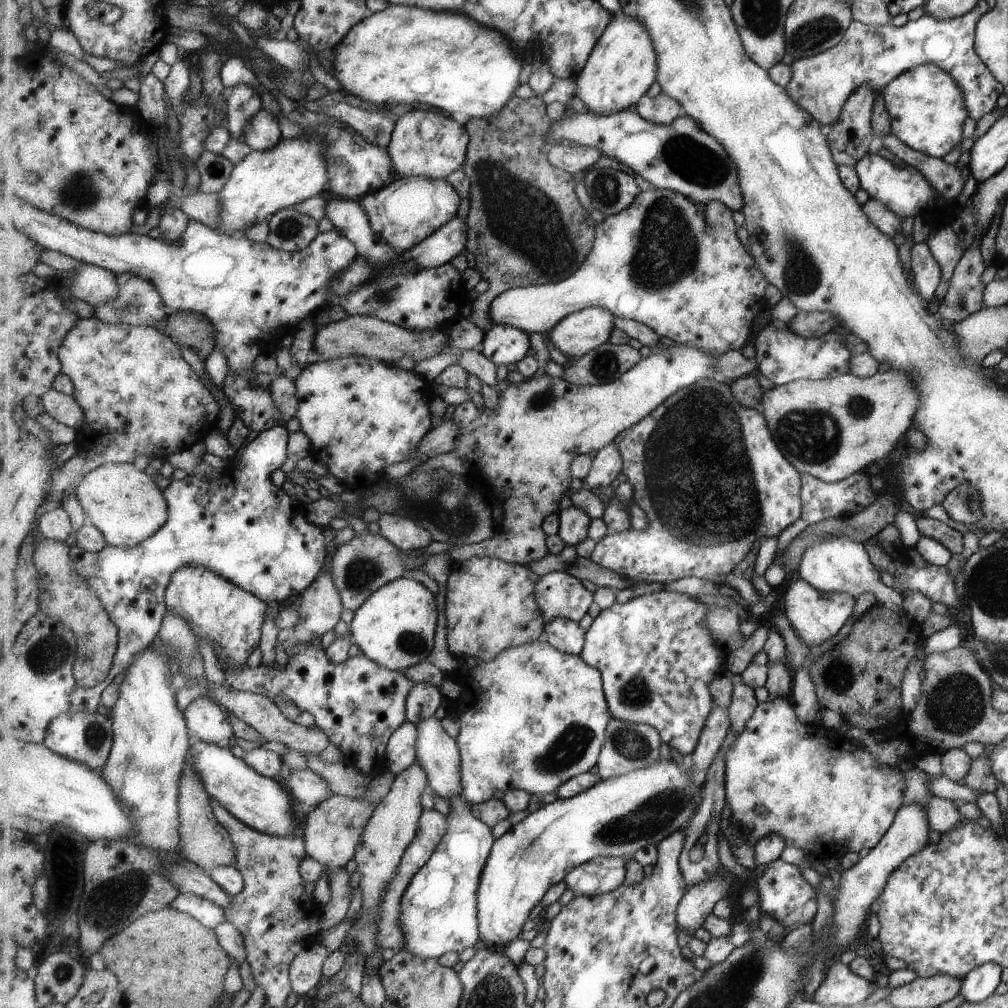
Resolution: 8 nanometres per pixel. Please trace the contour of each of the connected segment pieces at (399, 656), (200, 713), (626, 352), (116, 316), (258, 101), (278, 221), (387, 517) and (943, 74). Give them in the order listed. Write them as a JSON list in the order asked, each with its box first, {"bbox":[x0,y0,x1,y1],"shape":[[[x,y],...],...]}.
[{"bbox":[351,579,438,671],"shape":[[[395,579],[374,592],[355,611],[351,625],[352,642],[371,660],[392,671],[406,671],[431,656],[438,632],[436,594],[414,579]]]},{"bbox":[184,697,235,745],"shape":[[[205,697],[194,700],[184,715],[193,739],[223,745],[235,737],[230,716],[217,701]]]},{"bbox":[564,343,641,386],"shape":[[[603,343],[585,356],[569,359],[564,379],[579,386],[606,385],[619,380],[641,358],[641,352],[629,345]]]},{"bbox":[97,273,173,327],"shape":[[[131,273],[117,276],[119,298],[109,303],[107,308],[99,308],[97,318],[109,324],[154,327],[159,320],[166,319],[173,312],[151,281]]]},{"bbox":[226,83,263,137],"shape":[[[241,83],[229,89],[226,126],[233,137],[244,136],[244,126],[263,106],[261,95],[249,83]]]},{"bbox":[267,207,320,252],"shape":[[[287,207],[269,218],[267,242],[282,251],[297,252],[309,246],[320,233],[319,221],[309,214]]]},{"bbox":[379,513,434,553],"shape":[[[385,513],[380,515],[379,524],[382,534],[405,553],[427,552],[434,538],[428,530],[419,526],[414,520],[399,515]]]},{"bbox":[881,64,968,159],"shape":[[[918,64],[903,71],[882,88],[881,96],[890,116],[891,134],[909,148],[941,159],[961,140],[961,124],[968,115],[963,92],[954,78],[936,64]]]}]

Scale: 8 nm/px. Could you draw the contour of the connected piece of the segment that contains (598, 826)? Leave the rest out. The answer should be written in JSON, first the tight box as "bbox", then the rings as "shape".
{"bbox":[478,760,705,946],"shape":[[[659,760],[644,769],[634,770],[620,777],[603,779],[593,788],[573,798],[557,798],[552,803],[542,805],[539,810],[500,836],[495,841],[490,859],[483,869],[478,888],[481,940],[493,946],[505,946],[513,942],[521,934],[523,924],[533,918],[550,888],[559,884],[583,863],[595,857],[631,858],[639,848],[649,844],[657,846],[663,839],[674,836],[674,832],[687,826],[691,816],[693,818],[697,814],[705,784],[693,783],[693,770],[688,762],[687,769],[689,772],[685,772],[673,760]]]}

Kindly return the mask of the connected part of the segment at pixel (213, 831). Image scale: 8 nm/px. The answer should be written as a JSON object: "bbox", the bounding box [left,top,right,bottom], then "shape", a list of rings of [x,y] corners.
{"bbox":[180,771,236,872],"shape":[[[185,771],[182,776],[180,809],[182,810],[182,852],[194,863],[208,872],[215,867],[234,866],[236,852],[229,831],[218,821],[210,803],[209,791],[203,781],[193,772]]]}

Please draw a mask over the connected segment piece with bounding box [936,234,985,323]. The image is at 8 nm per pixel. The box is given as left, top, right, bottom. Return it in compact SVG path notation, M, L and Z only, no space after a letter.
M981 234L962 252L947 283L947 291L938 304L938 316L949 323L958 323L984 306L981 272L985 268L979 255Z

